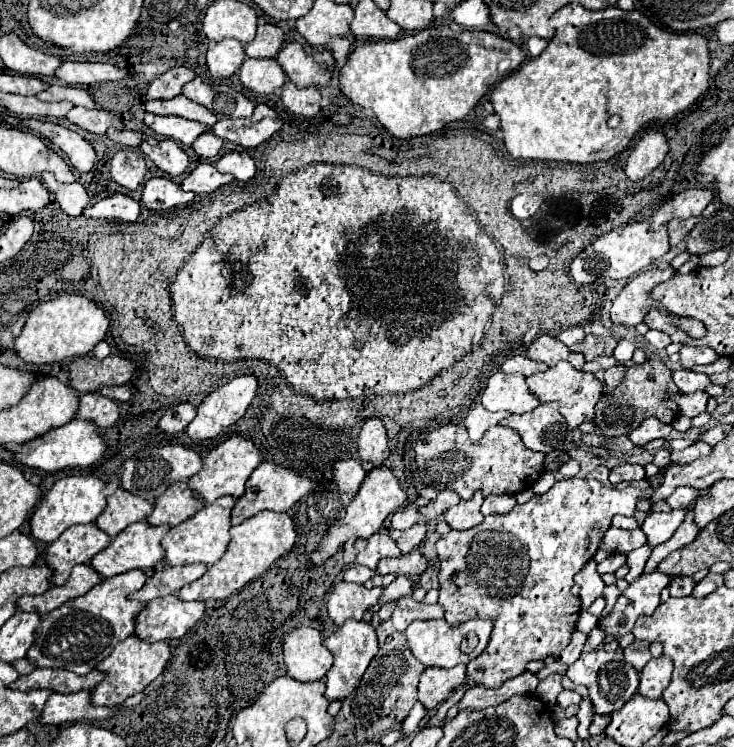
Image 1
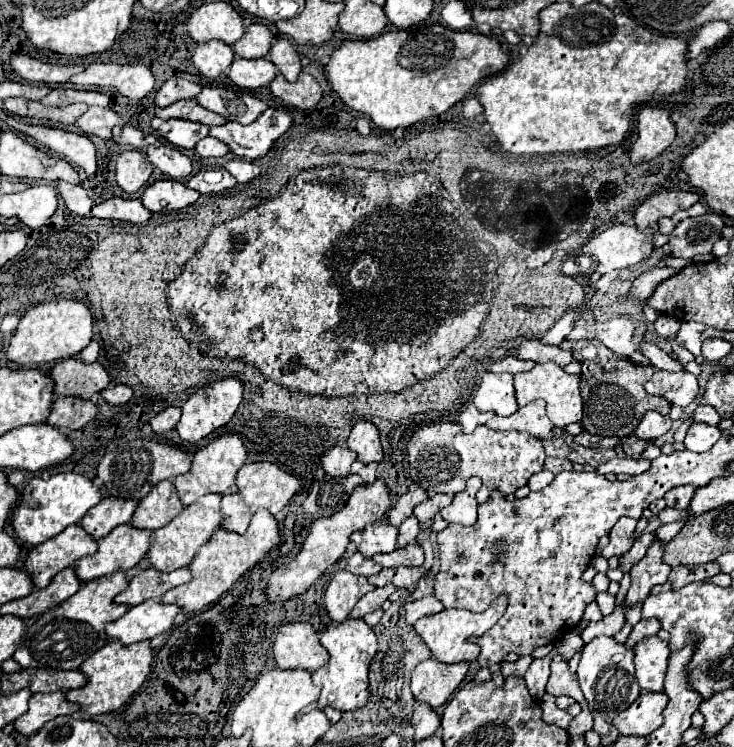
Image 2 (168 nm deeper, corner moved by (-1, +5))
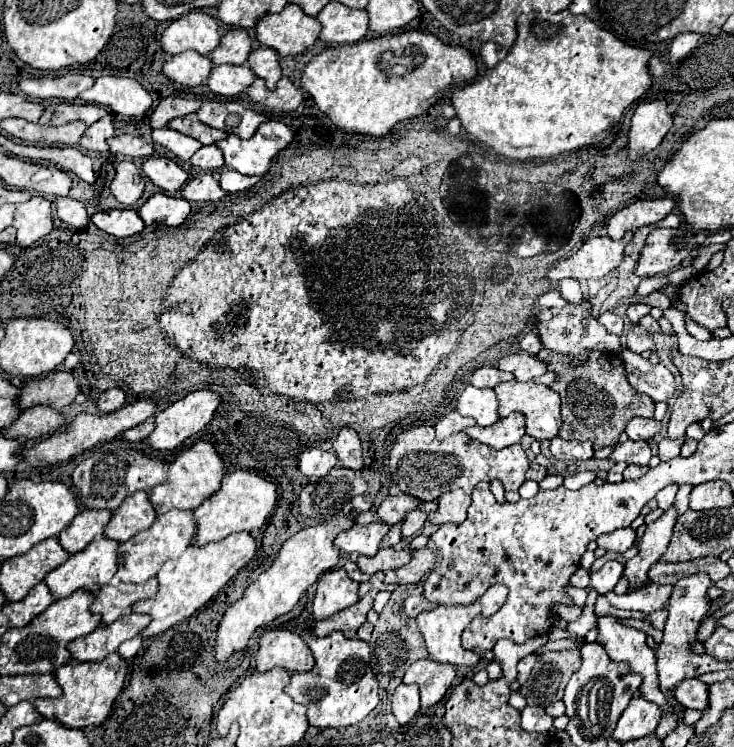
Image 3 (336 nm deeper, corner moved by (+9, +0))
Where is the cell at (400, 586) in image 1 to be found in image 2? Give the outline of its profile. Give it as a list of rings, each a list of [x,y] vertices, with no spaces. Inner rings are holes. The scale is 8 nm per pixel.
[[[388,583],[388,585],[384,585],[384,587],[376,587],[374,591],[370,591],[366,597],[362,597],[362,599],[356,603],[356,607],[352,609],[350,617],[362,617],[362,615],[366,615],[368,611],[374,611],[374,609],[382,607],[382,603],[384,603],[394,591],[396,591],[396,587],[394,587],[392,583]]]

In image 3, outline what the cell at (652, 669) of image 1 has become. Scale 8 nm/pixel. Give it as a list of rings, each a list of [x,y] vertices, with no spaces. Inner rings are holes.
[[[596,616],[596,628],[598,628],[598,638],[596,638],[596,642],[606,648],[606,652],[610,654],[612,660],[616,660],[616,662],[622,660],[622,662],[630,664],[630,668],[642,676],[644,682],[642,682],[640,692],[642,692],[642,696],[644,696],[646,700],[656,702],[658,706],[662,706],[662,710],[670,710],[670,706],[668,706],[664,694],[662,694],[660,688],[658,688],[656,654],[654,654],[654,650],[646,644],[646,634],[640,632],[640,630],[636,630],[636,628],[624,626],[624,624],[616,622],[616,620],[618,620],[618,618],[614,618],[614,616]]]

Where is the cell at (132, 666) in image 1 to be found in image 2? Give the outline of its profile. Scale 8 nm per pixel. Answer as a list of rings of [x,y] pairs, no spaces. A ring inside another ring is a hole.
[[[110,641],[108,645],[104,645],[100,651],[96,651],[92,657],[88,657],[82,663],[80,671],[88,675],[88,685],[82,687],[82,689],[68,691],[66,697],[68,697],[68,701],[80,703],[82,711],[86,711],[90,715],[116,711],[148,679],[148,675],[152,671],[152,661],[154,661],[154,653],[152,653],[152,647],[150,647],[150,641],[140,641],[140,643],[126,645],[126,647],[120,641]]]

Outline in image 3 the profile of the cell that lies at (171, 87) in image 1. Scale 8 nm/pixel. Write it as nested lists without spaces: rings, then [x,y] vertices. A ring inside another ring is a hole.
[[[168,96],[152,112],[150,126],[152,128],[164,128],[170,120],[200,110],[200,104],[202,104],[200,100],[186,100],[186,98],[178,98],[178,96]]]

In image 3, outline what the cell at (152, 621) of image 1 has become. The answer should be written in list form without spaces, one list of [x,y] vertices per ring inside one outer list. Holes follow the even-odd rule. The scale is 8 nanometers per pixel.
[[[130,612],[130,614],[124,614],[122,618],[118,618],[116,622],[108,624],[108,626],[98,626],[92,634],[88,634],[88,636],[84,636],[84,638],[76,638],[76,640],[72,640],[72,642],[68,644],[68,652],[72,654],[70,660],[74,660],[74,662],[100,662],[100,660],[104,660],[110,652],[116,652],[118,646],[120,646],[124,640],[134,638],[144,626],[148,626],[148,622],[150,622],[150,618],[148,618],[146,614],[134,614],[134,612]]]

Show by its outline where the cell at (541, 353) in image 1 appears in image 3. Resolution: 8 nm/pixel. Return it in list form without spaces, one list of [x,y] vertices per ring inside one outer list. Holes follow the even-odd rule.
[[[516,352],[516,354],[508,354],[508,356],[500,358],[498,368],[504,372],[512,372],[514,380],[518,380],[518,382],[534,380],[546,372],[546,364],[526,352]]]

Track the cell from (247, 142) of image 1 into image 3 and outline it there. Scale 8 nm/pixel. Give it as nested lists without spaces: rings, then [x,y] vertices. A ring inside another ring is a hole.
[[[268,120],[250,140],[240,140],[236,134],[230,134],[226,140],[216,142],[216,146],[224,152],[228,168],[252,176],[266,174],[272,158],[290,142],[292,130],[280,120]]]

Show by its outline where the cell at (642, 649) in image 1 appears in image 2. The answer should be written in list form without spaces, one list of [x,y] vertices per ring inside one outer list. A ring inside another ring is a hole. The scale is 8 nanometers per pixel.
[[[644,619],[638,625],[634,625],[634,629],[632,629],[632,633],[630,633],[630,637],[628,637],[628,641],[624,645],[632,649],[634,643],[642,641],[642,637],[652,637],[658,631],[660,631],[660,623],[656,619]]]

